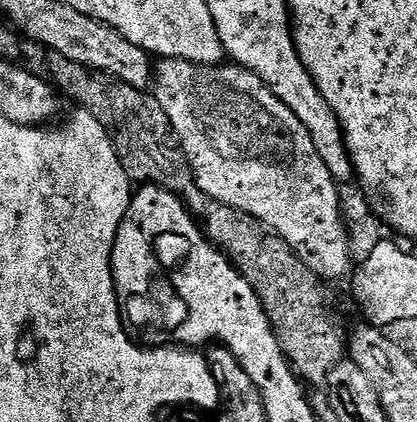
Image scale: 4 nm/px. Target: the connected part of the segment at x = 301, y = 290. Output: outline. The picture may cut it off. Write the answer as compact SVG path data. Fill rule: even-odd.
M50 53L48 57L48 77L52 85L62 95L65 93L71 101L77 102L73 104L80 109L91 112L99 124L103 124L130 183L158 186L184 202L194 222L204 230L206 238L236 266L247 284L255 288L281 351L288 358L289 365L297 371L298 378L310 387L324 387L328 374L346 357L347 332L345 336L340 320L329 311L329 302L321 287L324 286L322 279L311 272L296 252L280 236L267 230L262 222L227 204L219 204L215 196L207 196L207 192L199 188L193 169L181 151L181 141L157 97L139 88L131 88L131 84L123 84L123 80L104 74L102 70L75 64L75 60L67 60L67 56Z

